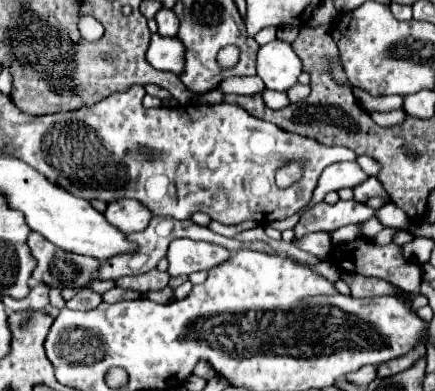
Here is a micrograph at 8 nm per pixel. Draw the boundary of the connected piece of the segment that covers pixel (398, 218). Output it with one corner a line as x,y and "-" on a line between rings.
387,202
385,206
381,206
375,214
377,220
381,220
385,226
393,226
393,228
401,228
401,230
409,230
409,226
413,222
409,222
409,218
405,218
405,212
397,210
397,206
393,206
393,202

